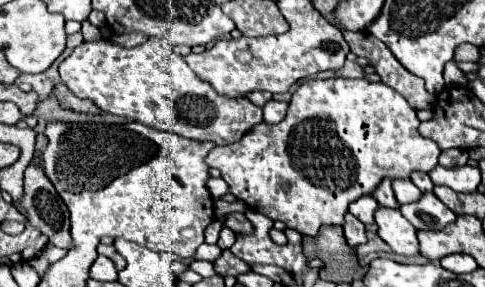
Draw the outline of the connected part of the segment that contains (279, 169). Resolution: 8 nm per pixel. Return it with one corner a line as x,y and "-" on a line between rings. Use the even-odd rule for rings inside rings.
315,78
297,88
283,122
275,125
261,122
239,142
215,146
207,154
207,166
217,168
221,178
229,184
229,192
249,208
271,220
285,222
287,228
297,230
303,236
315,236
323,224
341,226
349,202
363,194
371,195
385,176
391,180
409,178
413,170
429,172
437,166
441,148
433,140
419,134
419,124
417,112
407,104
407,100
381,82
369,82
365,78

